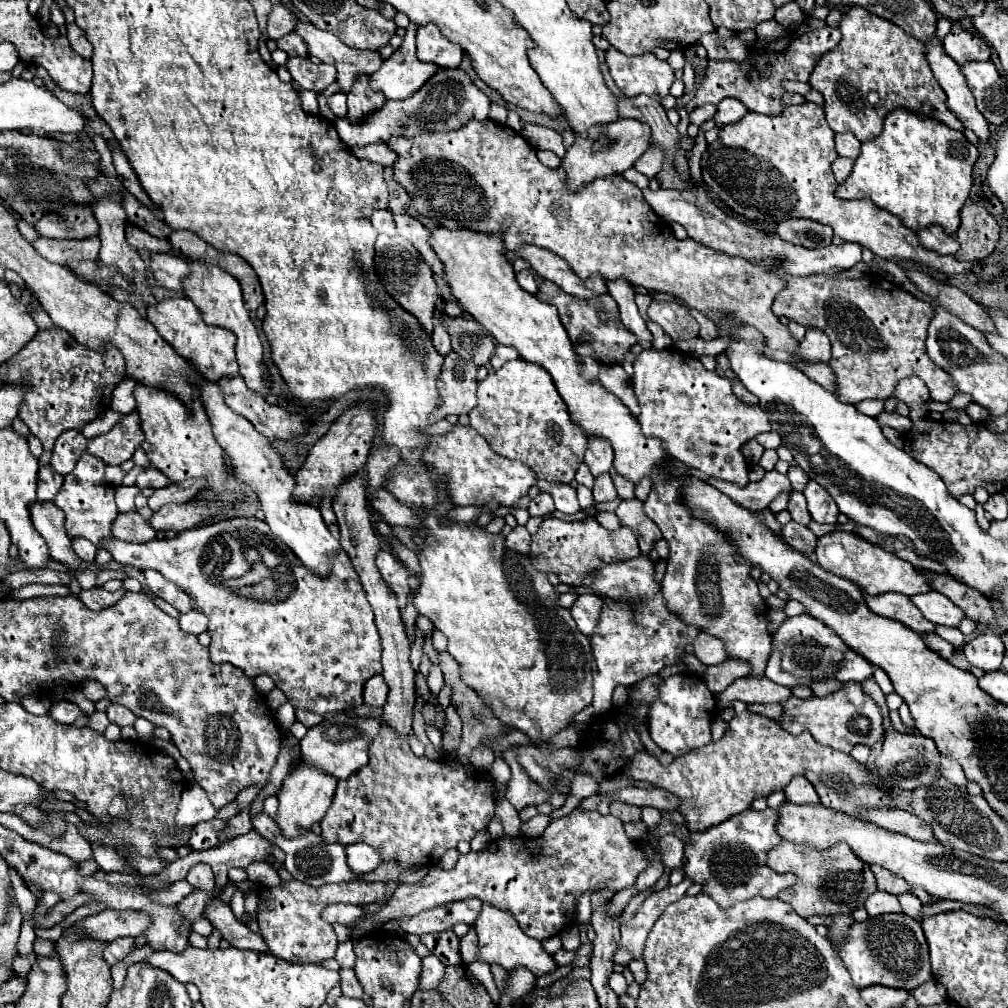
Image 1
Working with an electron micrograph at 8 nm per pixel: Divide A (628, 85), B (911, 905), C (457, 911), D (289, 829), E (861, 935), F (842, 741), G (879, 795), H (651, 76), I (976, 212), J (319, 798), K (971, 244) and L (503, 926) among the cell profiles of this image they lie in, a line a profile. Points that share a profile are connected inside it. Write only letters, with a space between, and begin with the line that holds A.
A H
B
C
D J
E
F
G
I K
L

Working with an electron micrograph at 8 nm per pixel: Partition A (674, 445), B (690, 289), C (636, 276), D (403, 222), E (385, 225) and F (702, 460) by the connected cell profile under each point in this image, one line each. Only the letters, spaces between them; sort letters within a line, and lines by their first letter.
A F
B C
D
E

